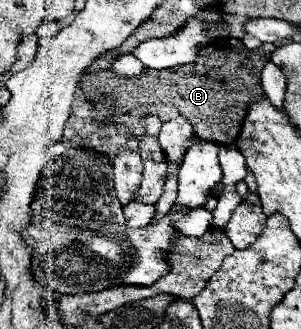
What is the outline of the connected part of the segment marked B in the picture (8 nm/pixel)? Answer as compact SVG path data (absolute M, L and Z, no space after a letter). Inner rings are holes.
M223 40L223 46L213 42L201 48L195 62L169 70L143 68L135 78L117 76L111 68L85 74L81 78L81 88L87 100L97 100L101 94L113 96L119 114L127 114L143 104L171 104L191 122L197 136L219 140L219 144L233 144L239 136L249 102L265 94L261 88L261 68L267 60L269 54L263 50L247 50L239 40ZM245 60L251 60L253 66L247 68Z

